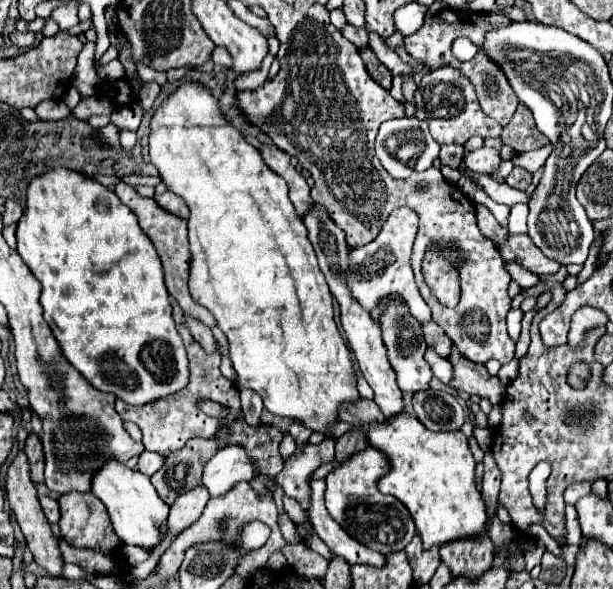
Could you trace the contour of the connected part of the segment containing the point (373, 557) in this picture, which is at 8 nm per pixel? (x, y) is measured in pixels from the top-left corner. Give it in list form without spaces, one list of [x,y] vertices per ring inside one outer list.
[[[313,480],[311,482],[311,502],[309,502],[309,520],[319,534],[319,538],[329,546],[329,550],[341,558],[345,558],[349,564],[385,564],[383,554],[359,544],[355,538],[351,538],[327,512],[325,500],[325,482]]]

